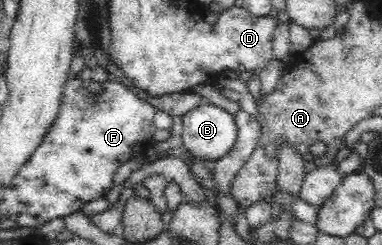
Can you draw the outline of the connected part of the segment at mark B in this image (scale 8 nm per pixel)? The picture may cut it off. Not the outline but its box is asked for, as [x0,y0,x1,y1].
[183,103,238,164]

